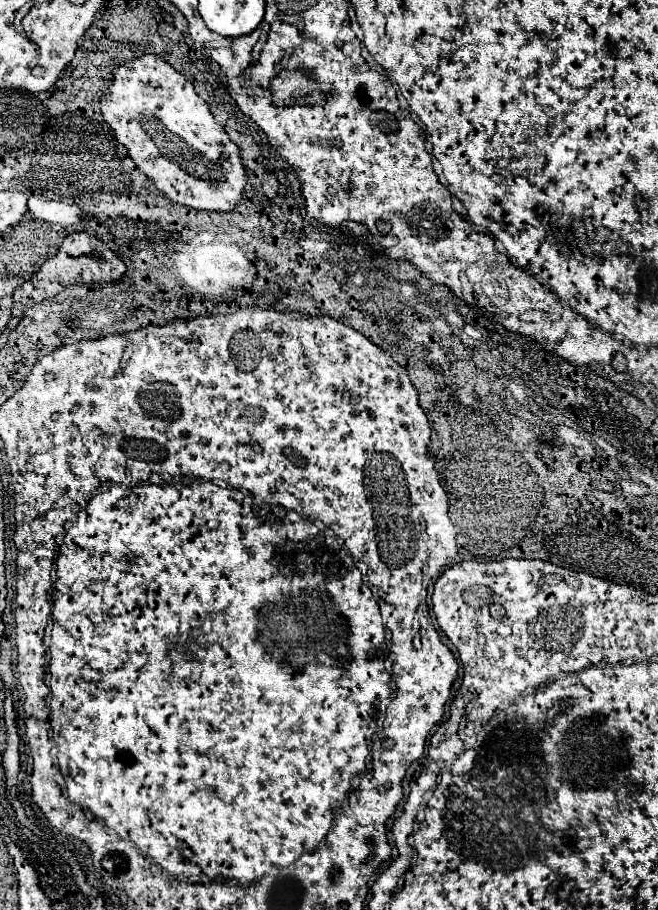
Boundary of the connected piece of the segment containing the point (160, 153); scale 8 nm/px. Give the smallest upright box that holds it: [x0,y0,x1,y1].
[99,55,247,209]

